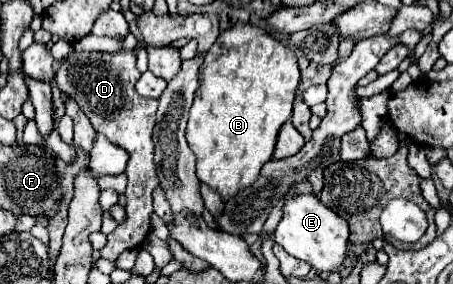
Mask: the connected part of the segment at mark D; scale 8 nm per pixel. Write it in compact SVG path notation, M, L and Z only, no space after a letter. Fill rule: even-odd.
M120 51L120 53L70 53L58 67L56 67L56 83L58 87L76 103L82 107L82 111L88 115L92 127L106 135L114 145L120 145L128 151L130 161L126 167L128 175L128 187L126 187L126 219L108 235L106 247L100 251L100 255L108 261L116 261L120 253L126 249L142 247L150 233L152 223L152 193L158 187L156 169L152 163L152 131L156 125L156 99L144 99L136 93L134 85L140 77L140 71L136 67L136 55L132 51Z

